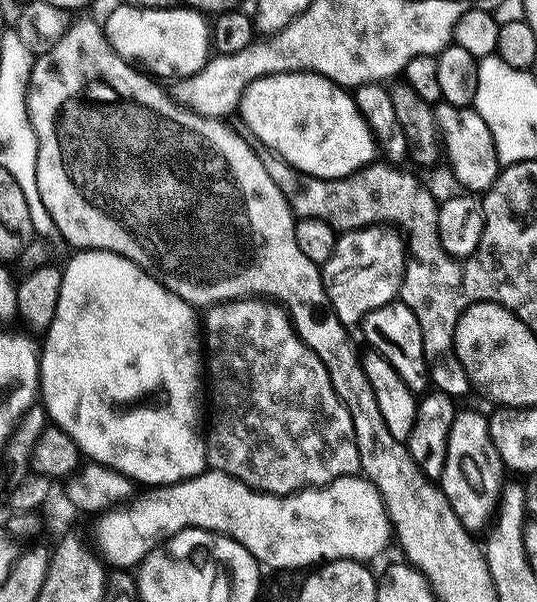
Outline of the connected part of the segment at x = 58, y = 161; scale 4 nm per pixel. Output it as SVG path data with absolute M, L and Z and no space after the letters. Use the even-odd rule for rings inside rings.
M89 18L73 19L68 25L66 34L58 42L47 45L41 52L44 53L41 56L39 53L32 62L32 73L28 83L28 117L34 126L34 134L38 142L38 190L42 194L42 203L46 206L46 210L50 210L50 218L54 218L54 222L58 226L61 241L65 245L73 244L73 249L76 250L115 252L119 256L125 256L127 260L134 261L145 272L152 273L174 295L180 296L188 304L200 310L243 296L248 298L269 296L279 301L291 316L292 325L295 326L296 333L300 335L302 342L306 342L306 346L310 346L310 350L314 350L314 354L318 354L318 358L322 358L338 398L346 406L346 410L350 410L350 418L354 422L354 438L358 446L360 472L379 490L380 496L384 500L388 518L394 529L395 543L397 545L400 543L400 548L404 551L403 559L420 572L426 566L430 570L430 566L432 566L430 562L436 562L436 570L438 570L438 562L442 564L442 556L444 556L444 544L446 546L448 544L450 546L468 544L466 538L471 538L473 533L469 532L466 526L462 526L462 522L458 522L458 514L454 514L439 483L429 480L424 475L424 471L416 465L414 458L408 452L407 443L394 438L394 434L390 434L390 429L386 427L382 413L378 411L378 398L374 398L374 390L364 373L361 353L359 351L356 353L356 348L352 345L351 338L348 337L349 329L340 321L338 314L334 314L334 306L330 306L330 298L324 289L321 265L310 262L310 258L306 258L306 254L302 254L301 248L298 247L297 217L286 202L282 190L278 190L278 186L274 186L274 182L270 179L270 174L266 174L266 166L262 166L262 162L258 162L258 154L254 154L252 147L236 133L231 123L215 116L199 116L188 108L180 107L165 89L163 92L156 85L159 83L151 75L145 74L139 67L133 66L114 52L103 27Z

